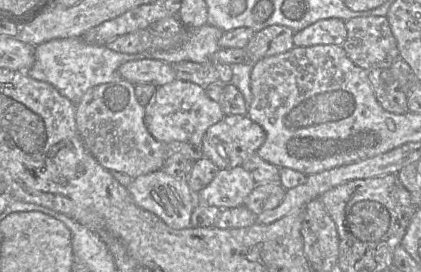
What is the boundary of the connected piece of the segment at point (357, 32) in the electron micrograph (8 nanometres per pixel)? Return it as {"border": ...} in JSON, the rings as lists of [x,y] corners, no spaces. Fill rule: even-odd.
{"border":[[[386,16],[354,17],[345,21],[345,25],[347,38],[342,47],[355,65],[364,70],[390,68],[399,51]]]}

